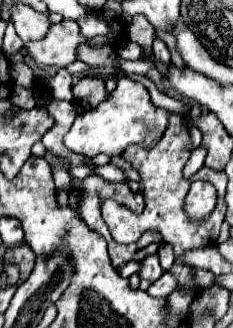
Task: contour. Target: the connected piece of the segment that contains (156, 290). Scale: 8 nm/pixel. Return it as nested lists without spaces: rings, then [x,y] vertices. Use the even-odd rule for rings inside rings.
[[[166,271],[156,283],[152,283],[152,285],[146,289],[146,293],[152,295],[152,297],[168,297],[176,287],[178,287],[178,279],[174,277],[172,271]]]

